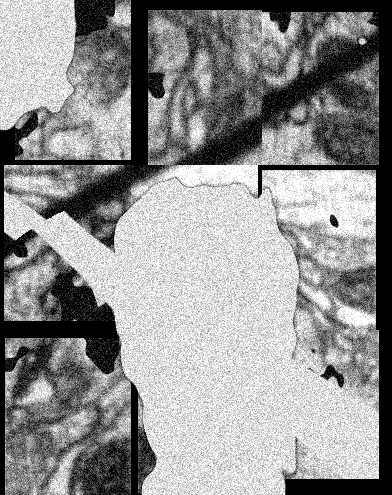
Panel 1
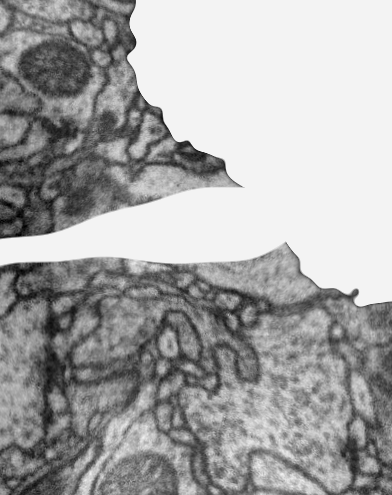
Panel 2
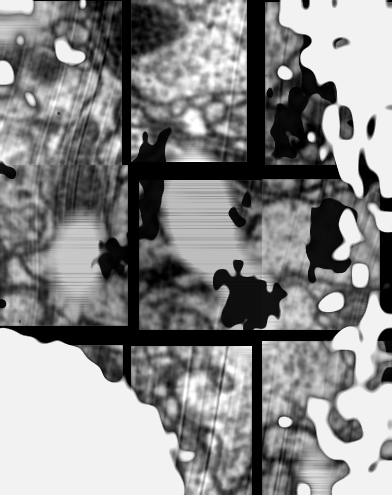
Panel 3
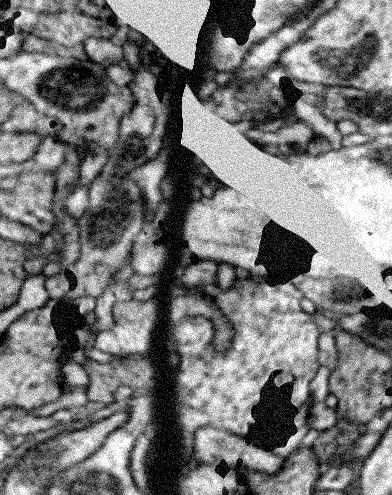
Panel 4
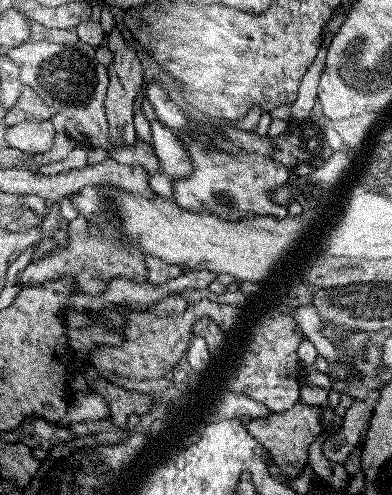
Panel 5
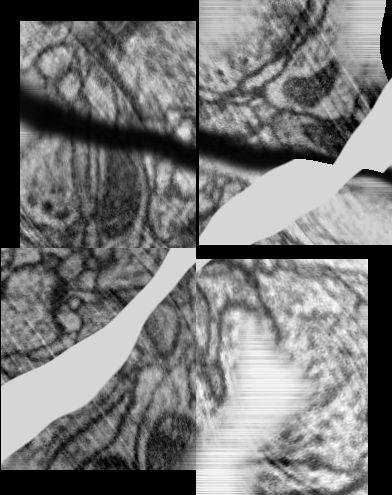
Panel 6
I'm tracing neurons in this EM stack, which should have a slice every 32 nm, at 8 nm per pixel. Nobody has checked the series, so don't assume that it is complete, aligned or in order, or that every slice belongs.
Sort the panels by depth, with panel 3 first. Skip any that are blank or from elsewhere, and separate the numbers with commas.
3, 6, 4, 2, 5, 1

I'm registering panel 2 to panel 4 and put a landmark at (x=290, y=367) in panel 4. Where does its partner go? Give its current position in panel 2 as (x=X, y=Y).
(x=326, y=406)

